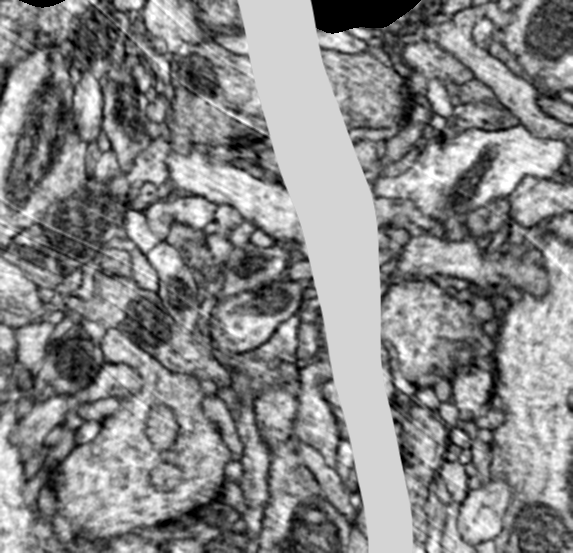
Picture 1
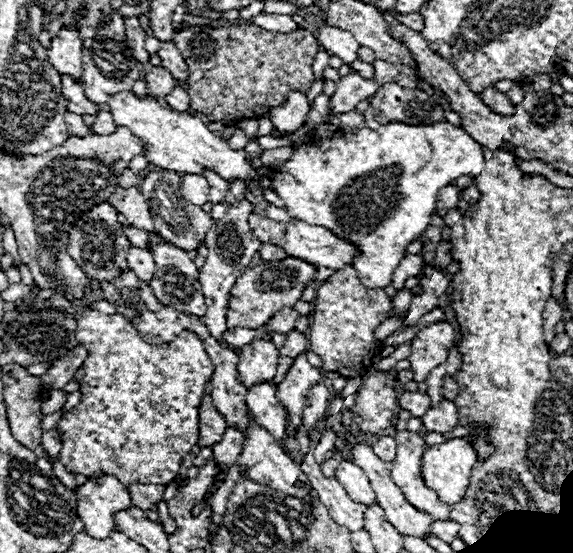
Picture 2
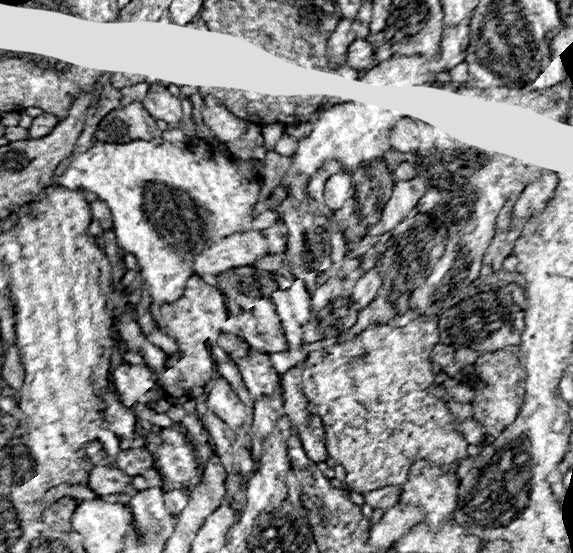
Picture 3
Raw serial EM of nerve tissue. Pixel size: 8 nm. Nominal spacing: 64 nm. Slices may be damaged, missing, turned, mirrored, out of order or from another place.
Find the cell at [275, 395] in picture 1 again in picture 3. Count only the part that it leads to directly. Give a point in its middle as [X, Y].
[258, 373]

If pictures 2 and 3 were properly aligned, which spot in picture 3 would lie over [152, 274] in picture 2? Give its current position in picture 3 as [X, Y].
[359, 296]

